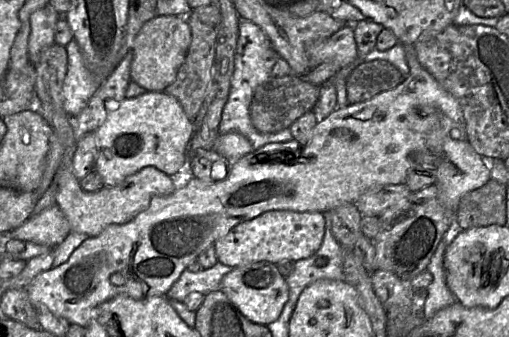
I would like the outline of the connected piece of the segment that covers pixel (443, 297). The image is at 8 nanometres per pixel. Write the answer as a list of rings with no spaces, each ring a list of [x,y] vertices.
[[[447,232],[439,242],[426,271],[431,273],[432,281],[426,289],[424,312],[425,319],[432,318],[439,310],[452,305],[456,299],[446,284],[446,274],[443,265],[443,252]]]

